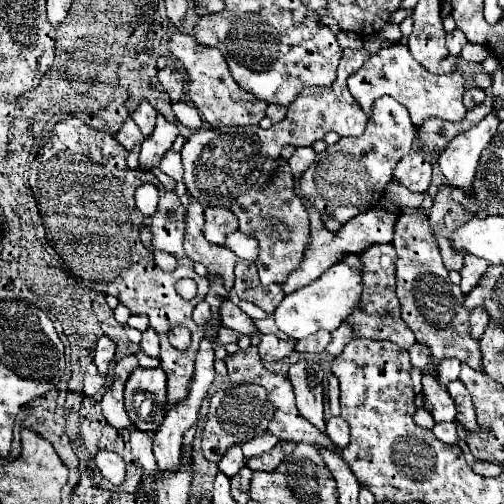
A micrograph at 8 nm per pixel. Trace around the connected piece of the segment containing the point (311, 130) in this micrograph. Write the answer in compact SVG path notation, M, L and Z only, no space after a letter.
M343 49L337 68L337 79L329 87L309 87L303 89L297 99L289 105L289 115L275 123L271 129L261 129L259 125L249 127L219 127L219 129L199 129L183 145L181 157L185 165L183 183L187 193L197 199L203 207L229 207L239 195L253 189L261 175L261 167L267 159L279 159L285 145L313 145L323 139L329 131L339 133L341 137L361 135L367 123L367 113L353 99L347 89L347 77L361 69L369 59L369 51L361 49Z

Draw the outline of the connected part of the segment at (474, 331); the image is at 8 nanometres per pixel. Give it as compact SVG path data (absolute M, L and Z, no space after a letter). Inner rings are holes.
M475 309L475 311L471 313L471 335L473 335L473 339L479 341L487 325L489 325L487 311L483 311L483 309Z

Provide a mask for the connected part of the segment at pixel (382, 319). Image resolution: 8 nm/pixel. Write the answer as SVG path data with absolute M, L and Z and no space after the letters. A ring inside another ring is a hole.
M391 243L371 245L359 253L359 259L363 263L363 271L361 271L363 293L361 293L361 301L357 303L353 313L345 319L345 323L351 325L353 337L365 337L371 341L387 339L387 341L393 341L395 345L399 345L401 349L409 349L415 343L415 337L413 337L413 331L409 329L409 325L401 317L399 299L395 293L395 261L397 261L395 247Z

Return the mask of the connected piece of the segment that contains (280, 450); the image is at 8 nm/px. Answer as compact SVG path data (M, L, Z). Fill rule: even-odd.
M279 441L269 453L247 459L247 465L249 465L251 471L273 471L273 469L277 469L277 465L287 455L293 453L293 449L295 449L295 443L291 443L291 441Z

